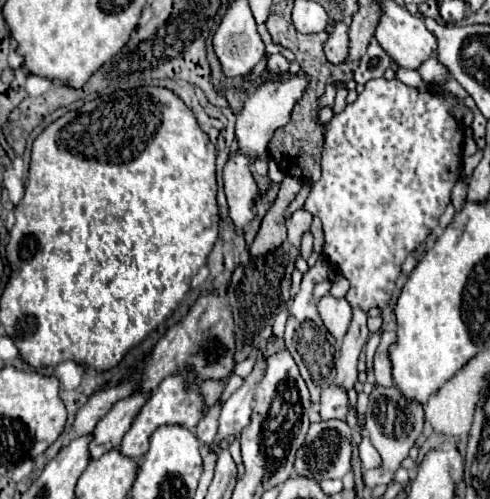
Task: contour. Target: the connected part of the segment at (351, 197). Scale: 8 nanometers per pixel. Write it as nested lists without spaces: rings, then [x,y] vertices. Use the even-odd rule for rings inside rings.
[[[377,78],[377,80],[369,80],[365,84],[365,90],[359,94],[359,98],[353,104],[349,104],[341,114],[335,114],[333,120],[327,126],[327,132],[323,136],[323,150],[321,150],[321,180],[311,186],[311,192],[309,192],[303,208],[307,212],[311,212],[313,216],[321,218],[323,232],[325,232],[323,256],[337,270],[341,270],[341,274],[349,280],[351,288],[349,288],[345,298],[347,298],[347,302],[351,306],[357,306],[363,312],[367,312],[371,308],[381,308],[383,310],[389,304],[391,292],[395,288],[395,280],[399,278],[399,272],[401,272],[401,264],[437,228],[439,216],[443,214],[445,206],[449,204],[451,188],[461,176],[461,150],[463,150],[463,140],[465,140],[463,126],[451,114],[451,108],[455,108],[457,104],[463,104],[463,100],[459,96],[441,96],[441,94],[435,94],[435,92],[421,92],[419,88],[407,86],[407,84],[399,82],[397,78],[393,78],[393,80]]]

